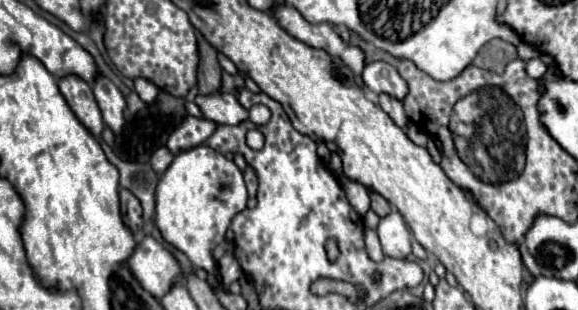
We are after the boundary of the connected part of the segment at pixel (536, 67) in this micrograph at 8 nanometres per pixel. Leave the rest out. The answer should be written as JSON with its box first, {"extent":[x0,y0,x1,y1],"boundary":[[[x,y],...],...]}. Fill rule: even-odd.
{"extent":[527,58,549,80],"boundary":[[[533,58],[533,60],[527,62],[527,74],[529,74],[531,78],[535,78],[535,80],[541,80],[541,76],[545,76],[547,70],[549,70],[549,68],[547,68],[539,58]]]}

